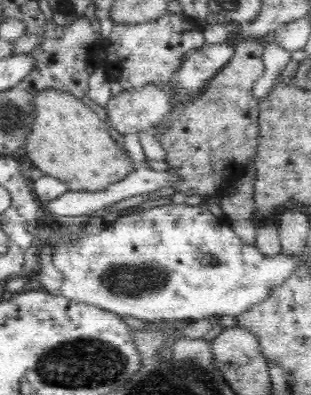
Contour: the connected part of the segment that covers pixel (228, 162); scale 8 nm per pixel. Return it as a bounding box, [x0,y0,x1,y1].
[150,37,272,200]

